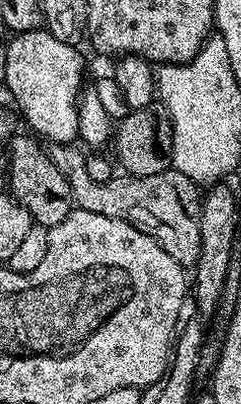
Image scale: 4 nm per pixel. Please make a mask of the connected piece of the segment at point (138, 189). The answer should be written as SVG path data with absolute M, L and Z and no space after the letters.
M54 143L48 148L48 152L55 169L59 169L63 177L67 177L67 185L71 185L73 202L80 210L127 221L132 227L139 228L159 245L163 245L163 249L167 249L167 254L175 257L175 261L179 261L181 267L196 268L201 252L201 234L199 233L201 221L195 214L194 208L193 211L189 208L193 203L193 198L195 198L194 203L198 198L198 188L192 179L170 169L163 173L155 173L151 177L134 177L121 173L100 183L91 181L91 177L87 177L80 146L73 143Z

